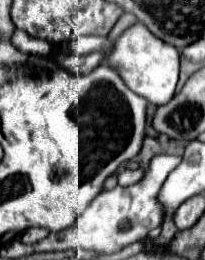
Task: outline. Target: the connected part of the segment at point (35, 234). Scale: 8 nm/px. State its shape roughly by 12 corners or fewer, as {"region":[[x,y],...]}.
{"region":[[29,228],[19,236],[23,244],[43,240],[49,230]]}

